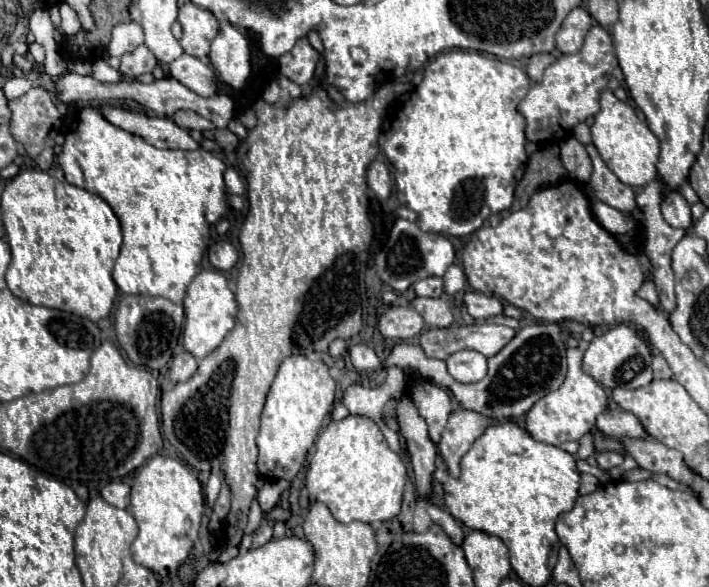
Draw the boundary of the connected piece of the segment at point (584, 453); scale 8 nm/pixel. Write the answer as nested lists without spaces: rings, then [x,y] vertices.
[[[585,434],[579,440],[579,444],[580,444],[580,447],[579,447],[579,450],[576,454],[576,456],[579,459],[587,460],[595,451],[592,435]]]

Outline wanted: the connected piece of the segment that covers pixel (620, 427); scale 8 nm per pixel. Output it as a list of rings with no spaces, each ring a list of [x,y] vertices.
[[[611,407],[603,411],[597,417],[595,429],[601,431],[603,435],[615,435],[615,437],[633,437],[633,439],[651,439],[651,435],[643,429],[641,421],[633,415],[627,413],[619,407]]]

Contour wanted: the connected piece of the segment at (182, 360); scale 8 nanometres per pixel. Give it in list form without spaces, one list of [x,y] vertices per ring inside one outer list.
[[[183,351],[173,357],[173,363],[169,367],[169,377],[173,383],[187,381],[195,373],[195,369],[197,369],[197,359],[191,357],[191,353]]]

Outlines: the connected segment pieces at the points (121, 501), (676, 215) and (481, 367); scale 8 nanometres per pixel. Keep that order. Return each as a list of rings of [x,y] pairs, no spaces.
[[[111,481],[101,489],[101,497],[107,503],[125,509],[125,507],[129,507],[129,485],[123,481]]]
[[[667,191],[667,193],[663,195],[661,213],[663,213],[663,219],[665,219],[671,227],[689,229],[691,223],[693,223],[691,207],[689,207],[689,203],[687,203],[677,191]]]
[[[459,351],[447,359],[447,369],[459,383],[475,383],[487,375],[487,359],[477,351]]]

